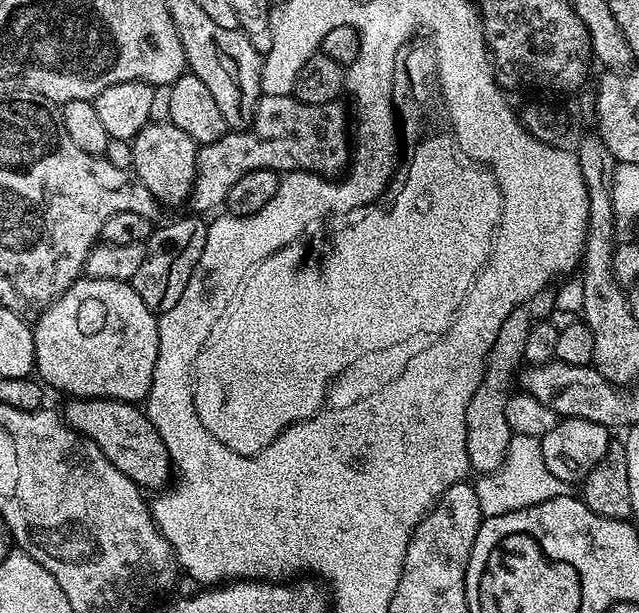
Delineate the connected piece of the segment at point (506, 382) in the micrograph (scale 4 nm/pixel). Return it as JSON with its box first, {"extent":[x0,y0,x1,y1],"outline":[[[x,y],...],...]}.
{"extent":[465,359,513,474],"outline":[[[488,359],[483,381],[477,386],[473,398],[469,398],[469,406],[465,410],[465,446],[471,472],[475,474],[492,472],[501,466],[501,462],[505,462],[505,454],[509,454],[509,442],[513,435],[509,418],[505,418],[507,398],[512,391],[511,364],[507,360],[495,359]]]}

